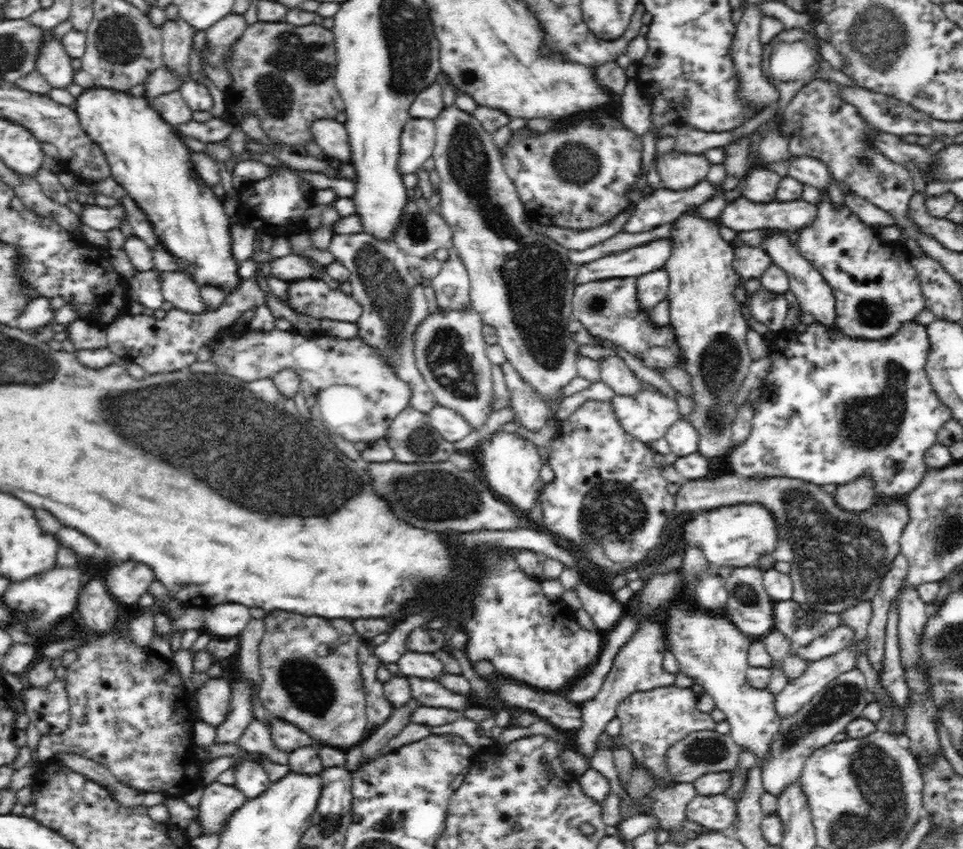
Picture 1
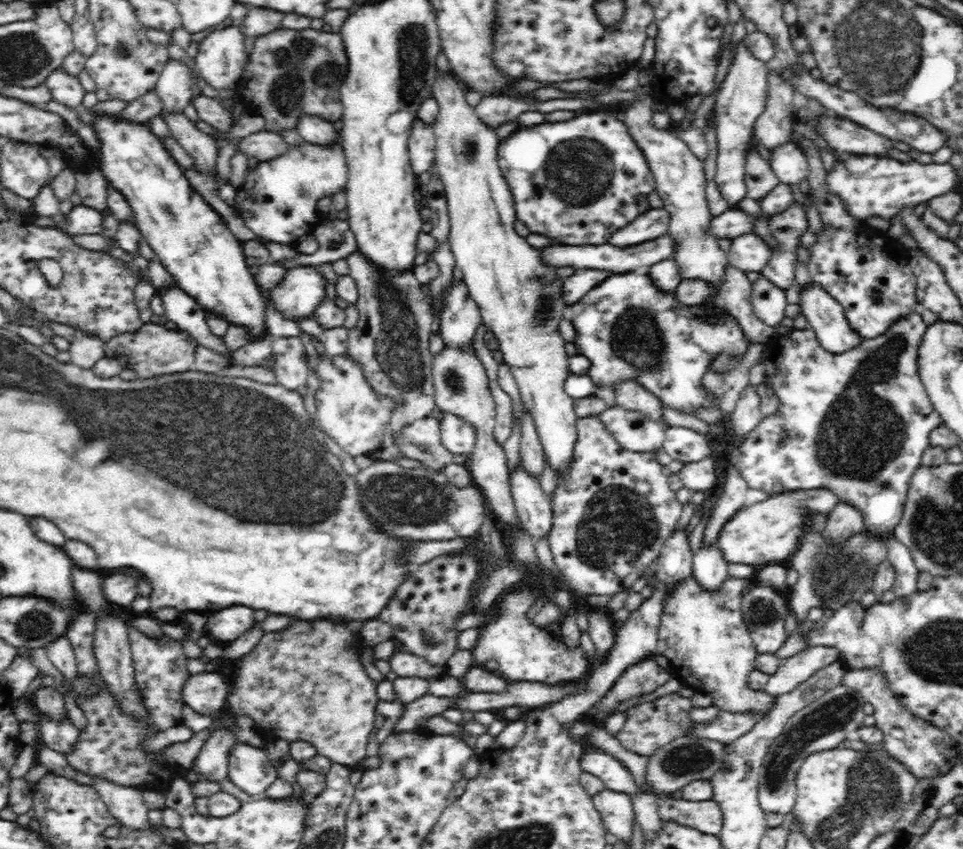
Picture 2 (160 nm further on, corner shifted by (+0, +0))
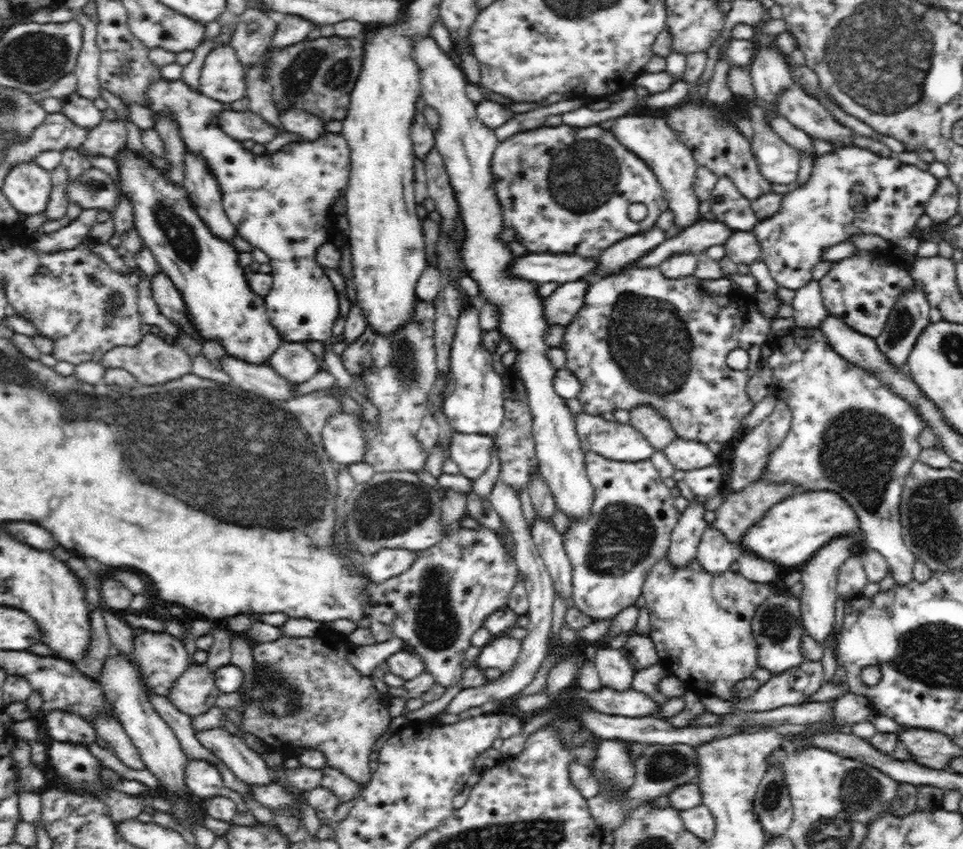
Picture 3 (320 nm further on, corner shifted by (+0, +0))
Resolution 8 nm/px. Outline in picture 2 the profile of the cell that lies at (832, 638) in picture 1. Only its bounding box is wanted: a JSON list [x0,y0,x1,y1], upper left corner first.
[764,645,839,699]

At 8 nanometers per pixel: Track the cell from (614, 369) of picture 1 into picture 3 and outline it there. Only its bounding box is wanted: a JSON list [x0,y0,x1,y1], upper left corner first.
[628,404,676,452]

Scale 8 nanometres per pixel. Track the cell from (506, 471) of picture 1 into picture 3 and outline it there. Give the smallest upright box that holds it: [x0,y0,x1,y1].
[530,515,572,600]

